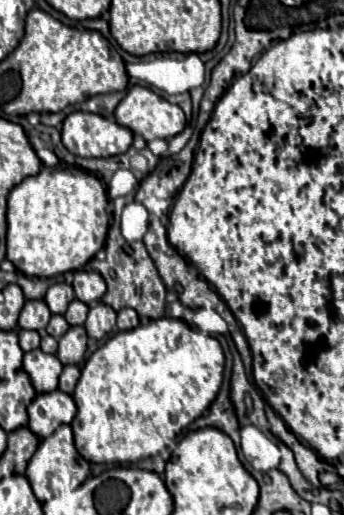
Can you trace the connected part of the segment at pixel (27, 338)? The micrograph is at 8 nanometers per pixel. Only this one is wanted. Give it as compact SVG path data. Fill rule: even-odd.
M20 330L20 332L18 332L18 338L20 338L20 348L22 348L24 352L34 350L34 348L38 348L38 344L40 344L40 336L38 336L38 332L34 332L34 330Z

